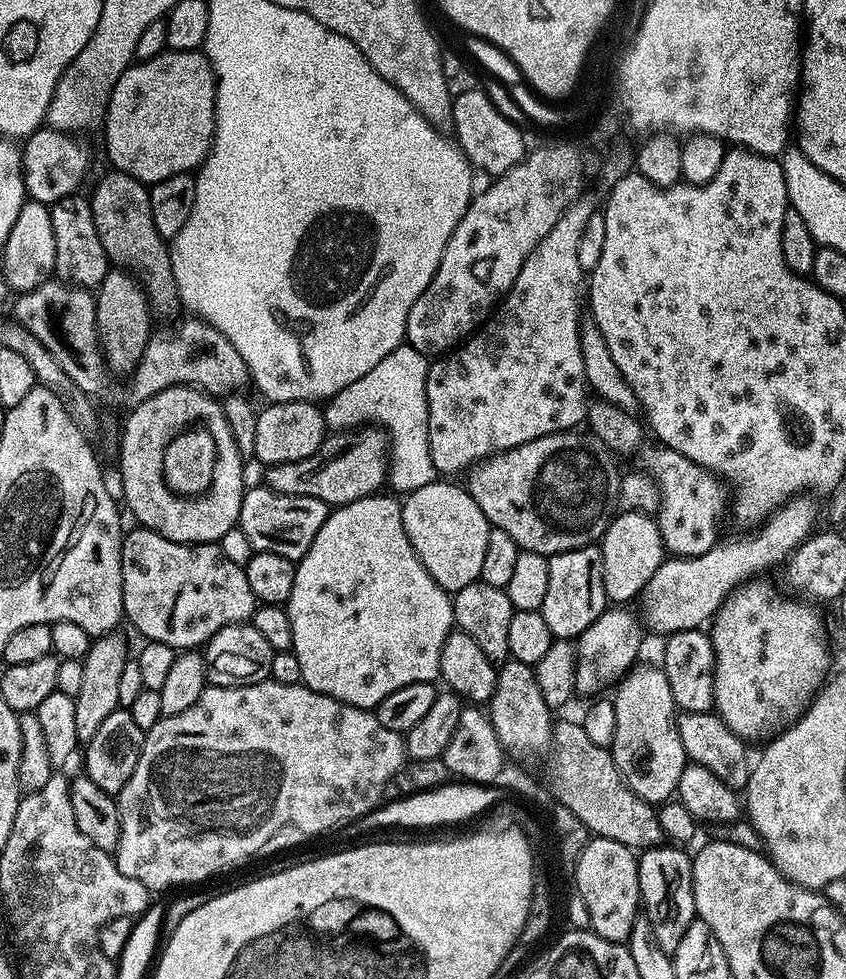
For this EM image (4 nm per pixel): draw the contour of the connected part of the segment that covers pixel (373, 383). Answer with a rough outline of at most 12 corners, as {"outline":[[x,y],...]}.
{"outline":[[401,346],[323,405],[333,433],[372,426],[387,487],[433,483],[426,357]]}

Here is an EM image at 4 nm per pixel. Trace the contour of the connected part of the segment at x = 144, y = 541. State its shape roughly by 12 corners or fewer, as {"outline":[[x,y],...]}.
{"outline":[[120,541],[123,619],[177,650],[251,621],[219,543]]}

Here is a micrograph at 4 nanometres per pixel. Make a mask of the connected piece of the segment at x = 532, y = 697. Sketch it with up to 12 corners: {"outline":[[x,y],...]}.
{"outline":[[509,659],[488,703],[507,755],[551,747],[535,669]]}

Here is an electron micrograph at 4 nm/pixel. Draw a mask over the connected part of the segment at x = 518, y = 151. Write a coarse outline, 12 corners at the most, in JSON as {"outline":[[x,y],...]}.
{"outline":[[483,87],[452,101],[473,169],[501,176],[526,155],[521,125]]}

